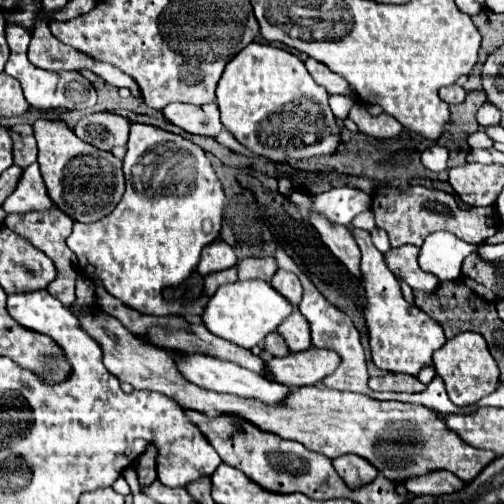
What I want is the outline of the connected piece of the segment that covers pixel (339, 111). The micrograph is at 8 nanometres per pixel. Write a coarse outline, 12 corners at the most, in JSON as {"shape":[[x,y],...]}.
{"shape":[[332,95],[330,109],[346,119],[354,101],[348,95]]}

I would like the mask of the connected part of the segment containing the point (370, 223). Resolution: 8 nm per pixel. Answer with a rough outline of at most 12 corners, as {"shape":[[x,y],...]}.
{"shape":[[366,211],[364,215],[352,221],[352,225],[372,231],[376,227],[374,213]]}

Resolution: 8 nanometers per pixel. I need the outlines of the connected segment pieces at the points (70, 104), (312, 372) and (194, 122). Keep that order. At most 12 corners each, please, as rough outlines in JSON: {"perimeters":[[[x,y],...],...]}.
{"perimeters":[[[6,23],[10,59],[34,109],[92,109],[98,93],[78,71],[28,61],[28,31]],[[312,347],[270,359],[268,377],[290,387],[316,385],[340,361]],[[170,103],[164,117],[184,131],[214,137],[224,129],[216,103]]]}

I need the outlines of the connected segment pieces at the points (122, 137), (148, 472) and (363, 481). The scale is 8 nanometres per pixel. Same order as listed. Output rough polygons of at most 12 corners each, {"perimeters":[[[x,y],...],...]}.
{"perimeters":[[[112,111],[90,113],[74,127],[102,151],[126,145],[130,121]],[[148,445],[138,457],[140,485],[156,479],[156,447]],[[340,455],[334,469],[350,489],[372,483],[376,467],[360,455]]]}

